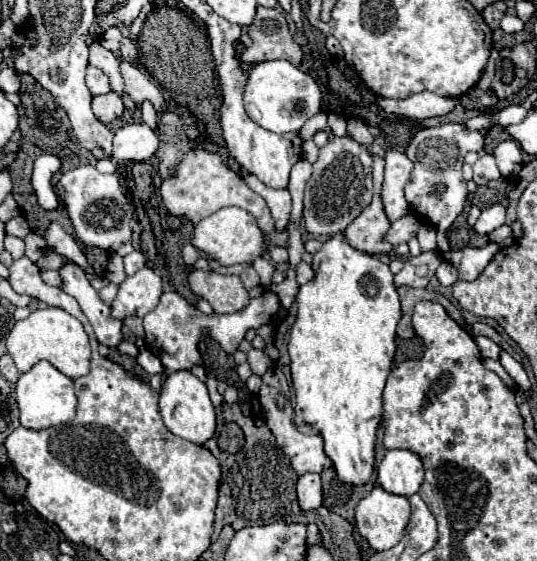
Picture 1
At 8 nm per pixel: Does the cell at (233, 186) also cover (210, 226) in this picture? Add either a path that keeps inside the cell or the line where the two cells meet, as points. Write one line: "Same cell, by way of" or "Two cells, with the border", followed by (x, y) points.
Two cells, with the border (194, 224), (199, 223), (205, 217), (209, 217), (209, 215), (213, 215), (219, 209), (240, 207), (248, 211), (255, 218), (267, 247)

